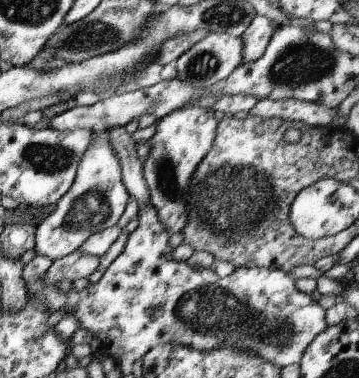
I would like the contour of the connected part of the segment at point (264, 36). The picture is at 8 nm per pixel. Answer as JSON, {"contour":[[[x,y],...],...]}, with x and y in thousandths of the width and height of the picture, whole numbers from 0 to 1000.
{"contour":[[[710,42],[699,53],[699,63],[688,69],[688,79],[666,95],[677,111],[671,169],[705,169],[710,159],[721,159],[749,116],[760,85],[766,85],[766,69],[755,69],[755,58],[738,42]]]}

